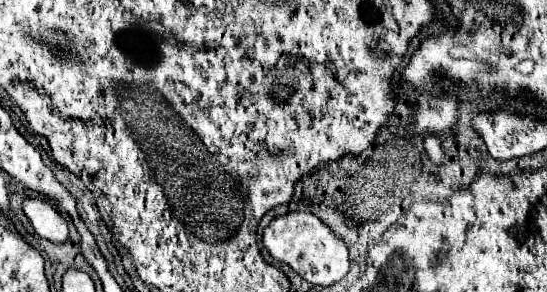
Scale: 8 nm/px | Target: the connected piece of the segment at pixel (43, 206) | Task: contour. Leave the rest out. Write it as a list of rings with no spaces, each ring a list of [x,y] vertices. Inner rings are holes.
[[[28,197],[22,203],[22,209],[32,223],[34,231],[52,241],[52,243],[66,243],[68,241],[68,223],[66,219],[54,209],[54,205],[40,197]]]

